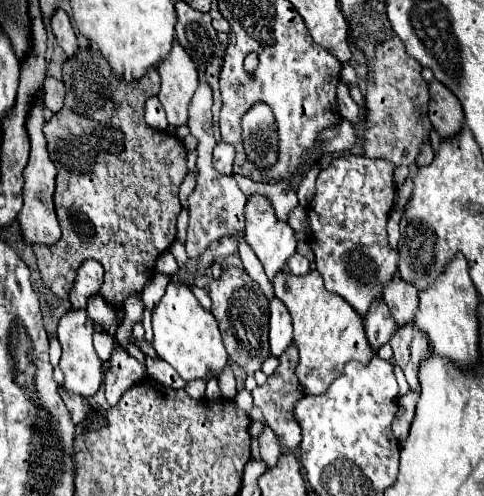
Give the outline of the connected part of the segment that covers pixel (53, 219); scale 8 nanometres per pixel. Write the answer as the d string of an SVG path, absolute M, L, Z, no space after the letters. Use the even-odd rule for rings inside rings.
M37 99L31 107L29 119L27 119L27 131L31 139L31 155L29 163L23 169L23 209L17 215L19 229L23 235L23 241L27 245L55 245L61 239L61 227L57 223L57 215L53 209L53 191L55 191L55 165L49 159L45 135L41 131L45 119L43 119L43 99Z

